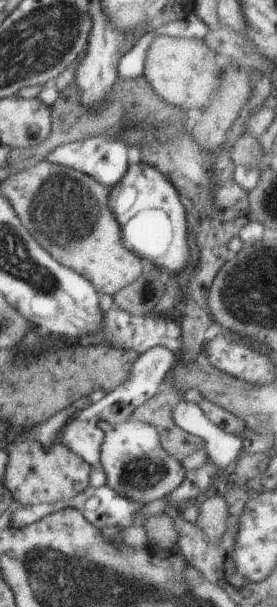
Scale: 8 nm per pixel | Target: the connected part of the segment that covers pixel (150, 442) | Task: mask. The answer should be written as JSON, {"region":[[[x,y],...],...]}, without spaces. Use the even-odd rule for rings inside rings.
{"region":[[[133,419],[107,427],[100,449],[100,462],[107,476],[107,486],[119,495],[143,503],[167,496],[183,481],[186,474],[182,462],[161,446],[155,426]]]}

